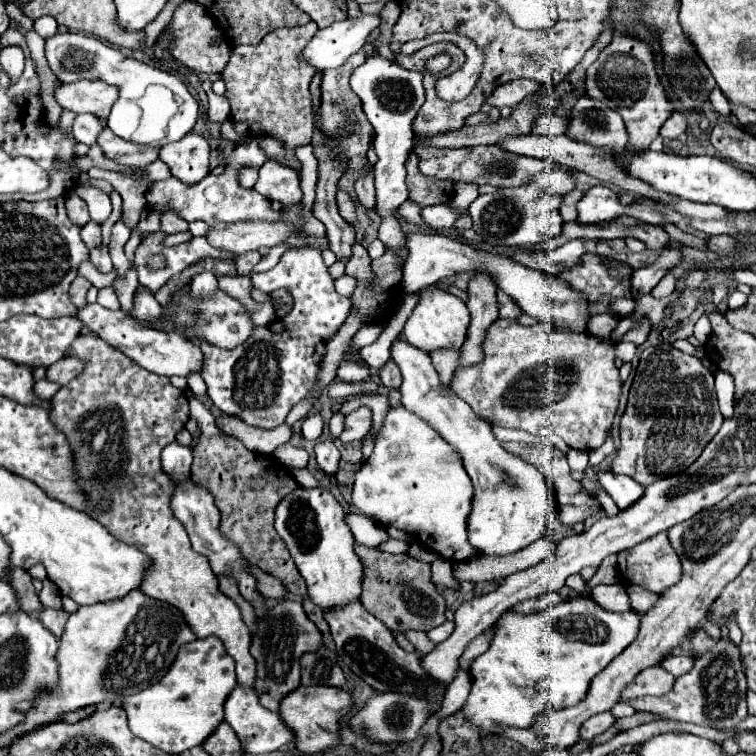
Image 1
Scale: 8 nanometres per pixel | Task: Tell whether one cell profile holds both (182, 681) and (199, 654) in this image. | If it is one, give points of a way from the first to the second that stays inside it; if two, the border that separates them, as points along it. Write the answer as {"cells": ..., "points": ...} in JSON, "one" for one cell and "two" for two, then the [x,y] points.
{"cells":"one","points":[[191,670]]}

